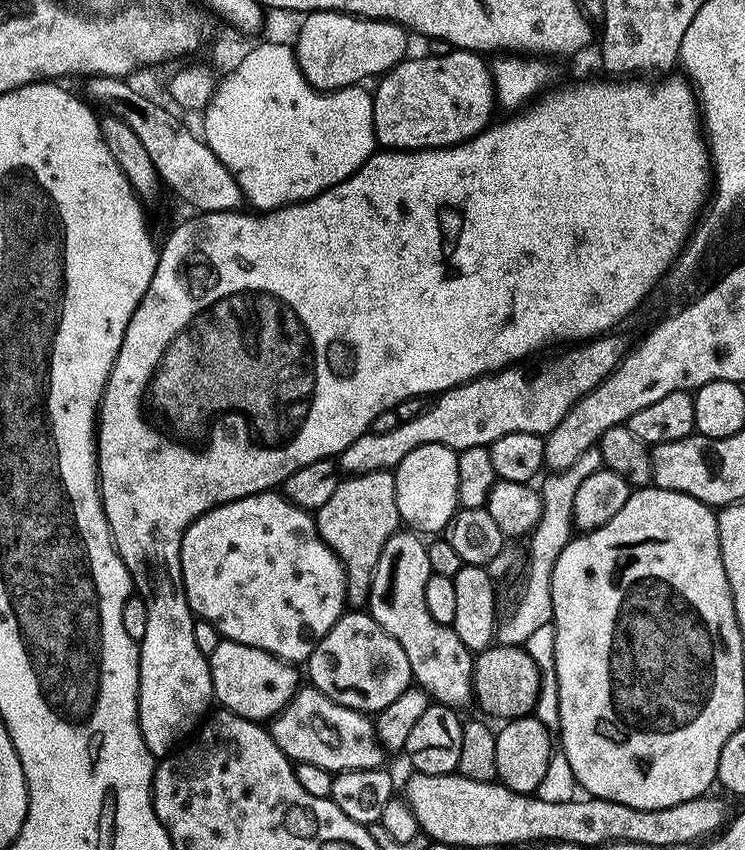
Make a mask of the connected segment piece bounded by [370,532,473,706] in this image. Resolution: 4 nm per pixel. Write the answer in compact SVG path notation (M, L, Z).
M406 532L397 533L397 536L388 540L384 548L384 560L400 560L396 564L396 573L392 576L392 593L388 600L380 600L370 609L371 615L384 628L386 634L390 634L406 650L406 658L410 658L413 681L428 694L433 701L449 706L461 706L472 696L472 656L469 645L464 644L455 627L440 624L434 614L430 612L426 590L430 586L434 569L432 560L428 557L428 548L419 540L419 535L410 536Z

